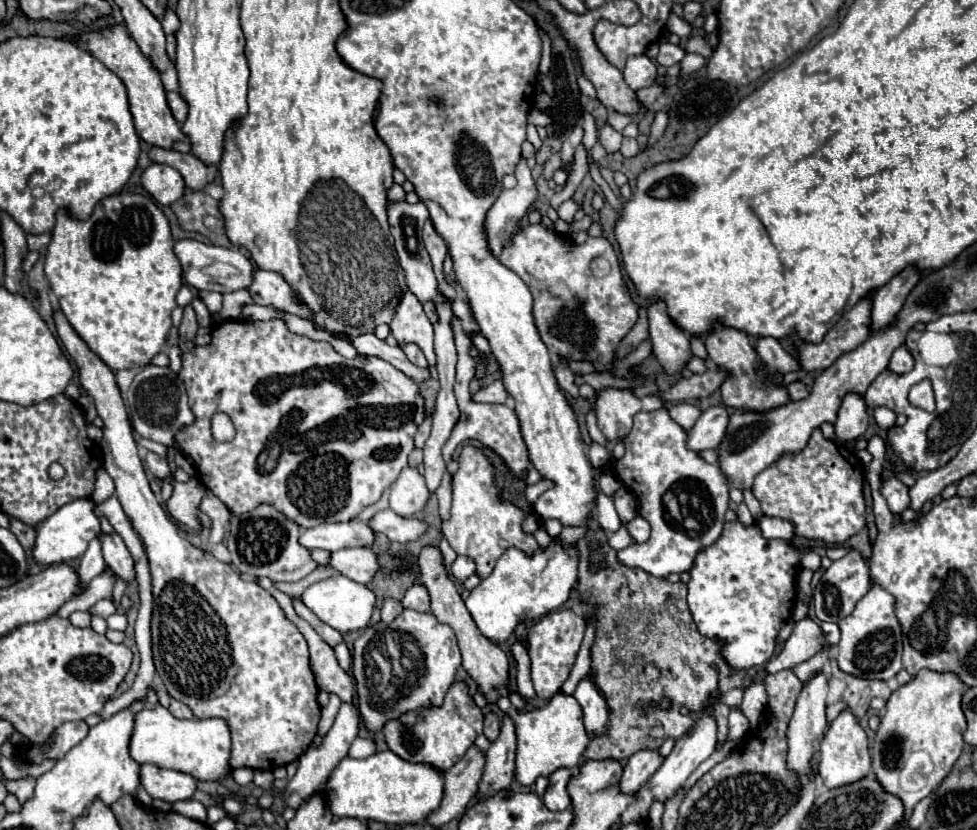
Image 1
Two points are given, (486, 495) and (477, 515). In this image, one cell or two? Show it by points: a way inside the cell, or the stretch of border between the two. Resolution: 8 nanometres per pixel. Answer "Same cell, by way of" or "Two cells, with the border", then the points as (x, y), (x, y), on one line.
Same cell, by way of (479, 505)

